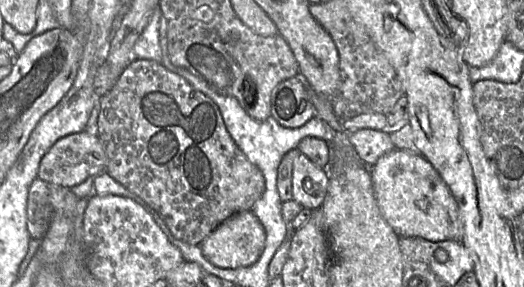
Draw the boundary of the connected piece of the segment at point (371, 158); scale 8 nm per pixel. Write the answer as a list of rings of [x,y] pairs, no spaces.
[[[359,129],[348,132],[348,139],[361,161],[368,167],[372,167],[381,156],[394,149],[389,129]]]

